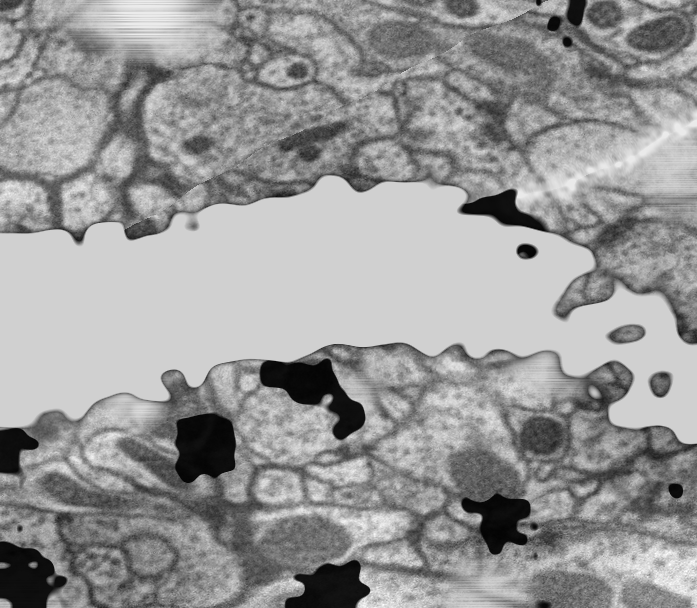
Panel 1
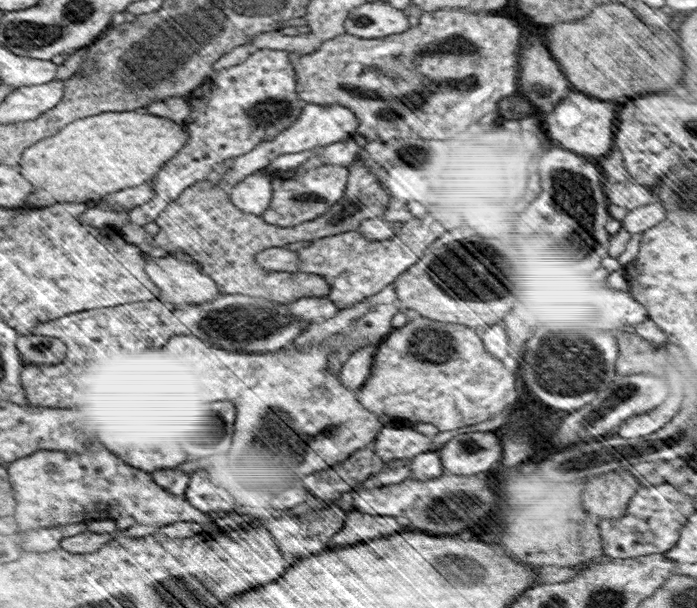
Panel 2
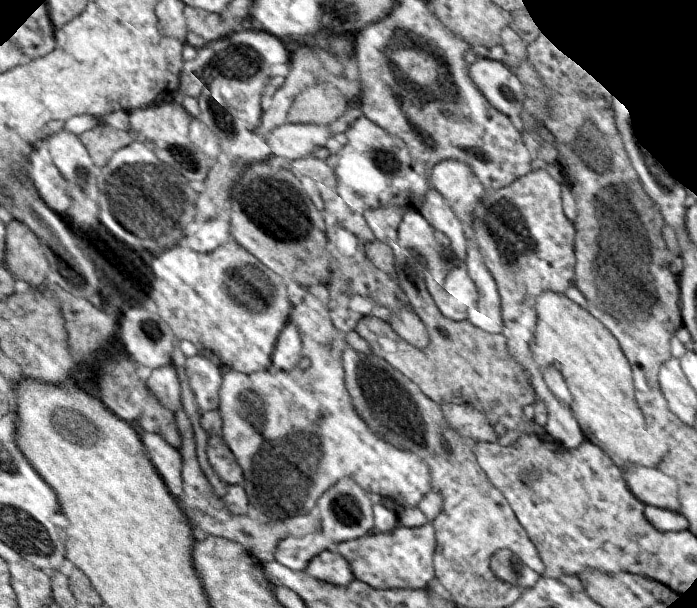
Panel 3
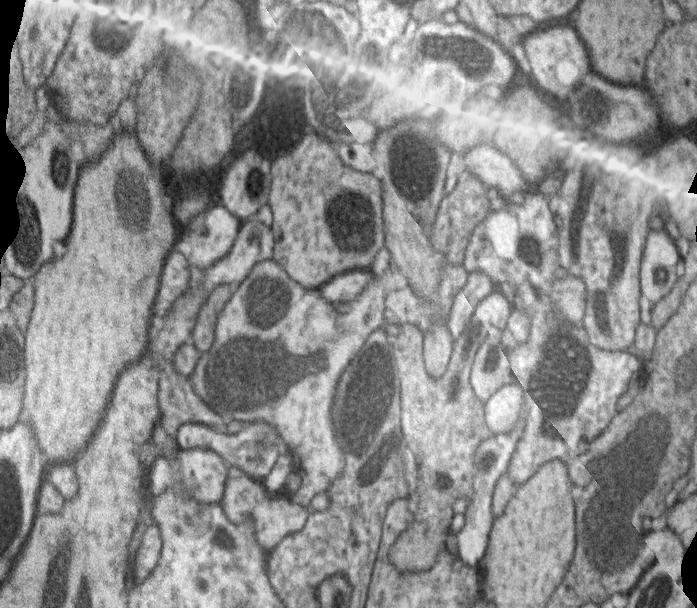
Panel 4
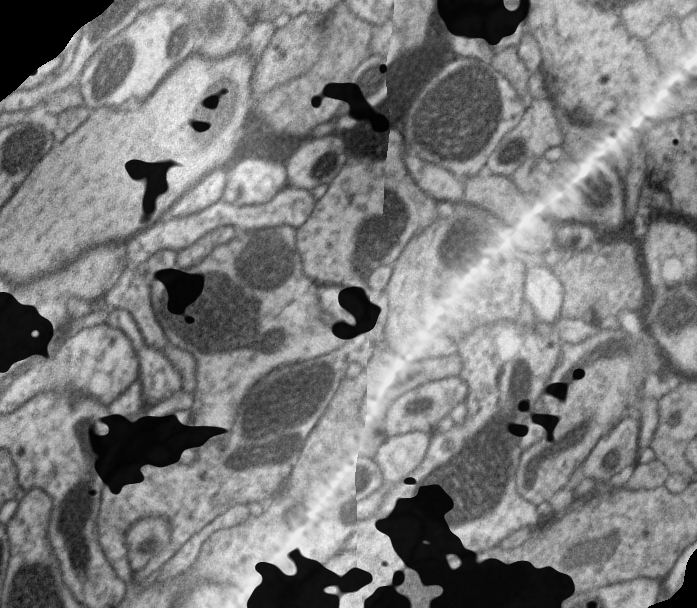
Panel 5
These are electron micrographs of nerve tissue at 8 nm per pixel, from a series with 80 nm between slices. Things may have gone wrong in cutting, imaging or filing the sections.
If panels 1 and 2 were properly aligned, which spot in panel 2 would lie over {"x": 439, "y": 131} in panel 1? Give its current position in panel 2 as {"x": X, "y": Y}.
{"x": 257, "y": 107}

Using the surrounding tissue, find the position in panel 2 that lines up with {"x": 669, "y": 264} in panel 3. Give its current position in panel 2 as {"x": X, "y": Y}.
{"x": 128, "y": 20}

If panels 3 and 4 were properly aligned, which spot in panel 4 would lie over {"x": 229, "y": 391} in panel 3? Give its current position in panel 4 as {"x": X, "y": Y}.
{"x": 265, "y": 275}

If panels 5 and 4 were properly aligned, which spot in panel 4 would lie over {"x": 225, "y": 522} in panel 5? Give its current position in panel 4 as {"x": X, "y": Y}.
{"x": 390, "y": 533}

